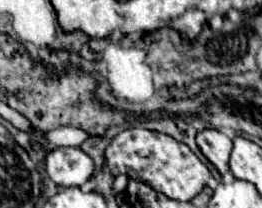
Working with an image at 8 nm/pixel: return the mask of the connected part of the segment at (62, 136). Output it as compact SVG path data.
M64 125L64 127L58 127L58 129L50 131L50 133L46 133L48 143L52 143L52 145L64 145L64 147L66 147L66 145L78 147L78 145L82 145L88 137L90 137L90 135L88 135L84 129L72 127L72 125Z

